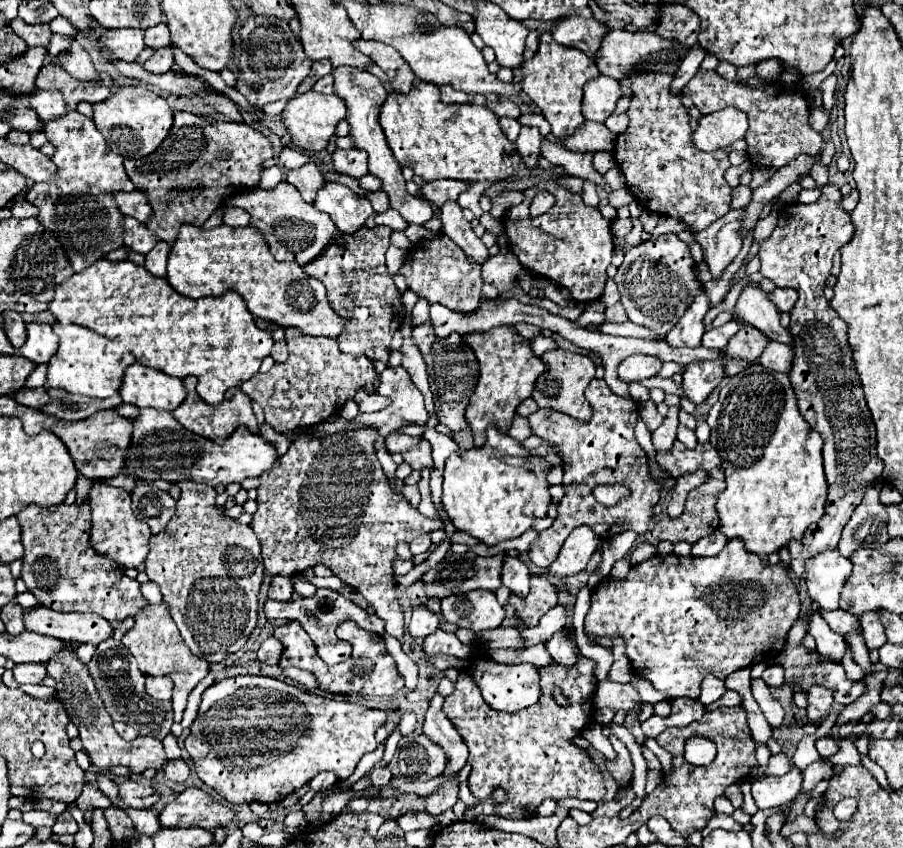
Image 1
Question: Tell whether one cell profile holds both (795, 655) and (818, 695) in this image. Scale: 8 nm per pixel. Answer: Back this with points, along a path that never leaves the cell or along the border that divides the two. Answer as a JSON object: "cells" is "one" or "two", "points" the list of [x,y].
{"cells":"two","points":[[805,691],[810,689],[811,686],[823,685],[826,686],[828,689],[832,690],[832,693],[834,693],[834,700]]}

